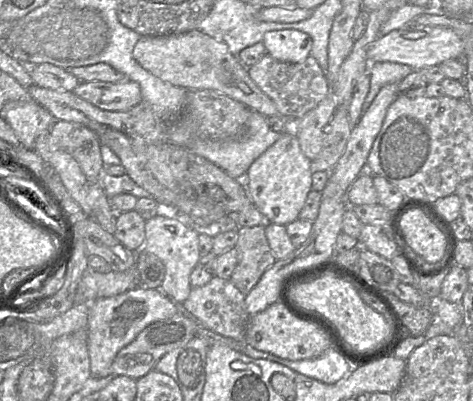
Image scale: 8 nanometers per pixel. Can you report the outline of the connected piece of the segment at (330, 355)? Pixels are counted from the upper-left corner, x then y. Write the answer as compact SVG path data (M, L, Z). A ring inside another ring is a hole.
M246 343L245 345L243 345L242 351L238 351L238 352L242 352L243 354L254 359L265 359L278 363L299 374L302 374L304 376L315 379L325 384L335 384L336 382L347 376L353 368L353 366L341 354L339 354L332 346L329 350L327 350L322 355L316 358L304 359L298 361L291 361L291 360L279 358L272 354L256 350L255 348L253 348L252 346Z

